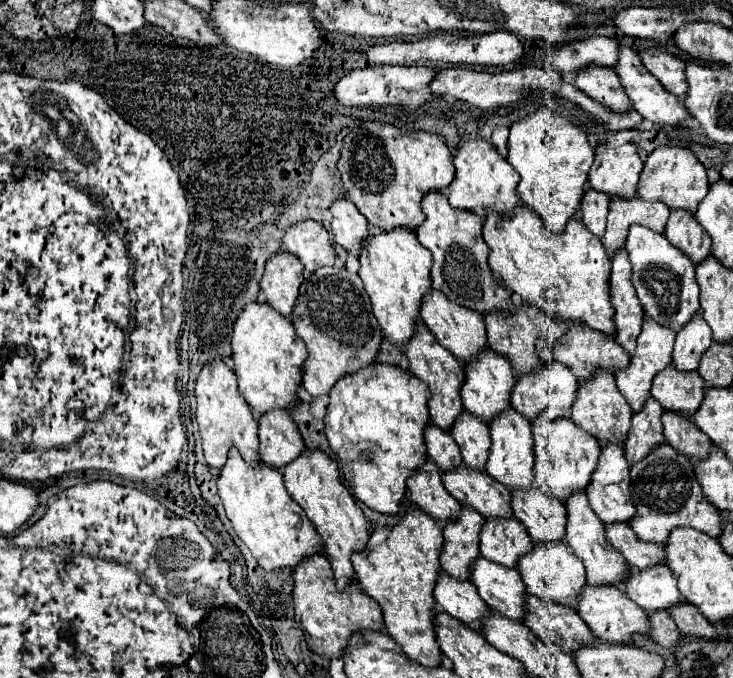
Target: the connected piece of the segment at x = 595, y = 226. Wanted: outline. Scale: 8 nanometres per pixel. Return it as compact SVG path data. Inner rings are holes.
M587 188L581 200L581 220L585 224L585 228L589 232L593 232L595 236L603 236L605 232L605 218L607 218L607 208L609 208L609 200L607 196L603 196L603 192L595 192L593 188Z

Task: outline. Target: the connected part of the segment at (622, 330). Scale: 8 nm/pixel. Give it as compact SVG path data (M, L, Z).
M625 248L615 252L615 258L611 258L609 300L615 310L615 338L631 356L635 352L635 338L641 332L643 308L631 284L631 262L627 260Z

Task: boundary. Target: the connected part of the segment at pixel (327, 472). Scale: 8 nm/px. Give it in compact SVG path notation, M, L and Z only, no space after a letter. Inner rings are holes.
M307 448L283 468L283 480L289 496L305 510L307 518L313 522L317 534L321 536L323 556L331 562L339 588L345 588L353 578L351 554L357 548L365 548L369 530L361 508L355 504L353 494L343 484L339 462L325 454L321 448Z

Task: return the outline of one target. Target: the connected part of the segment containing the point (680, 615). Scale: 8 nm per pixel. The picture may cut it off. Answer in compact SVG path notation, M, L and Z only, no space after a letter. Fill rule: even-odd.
M683 602L679 608L671 608L671 612L667 612L671 616L671 620L675 620L677 628L683 634L691 634L691 636L703 636L703 638L715 638L717 630L711 622L707 622L707 618L689 602Z

